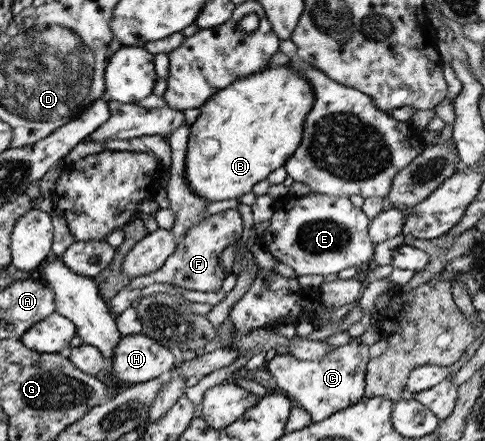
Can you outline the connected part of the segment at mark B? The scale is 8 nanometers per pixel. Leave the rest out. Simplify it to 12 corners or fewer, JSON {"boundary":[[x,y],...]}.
{"boundary":[[290,65],[217,91],[184,180],[239,199],[299,147],[313,92]]}

